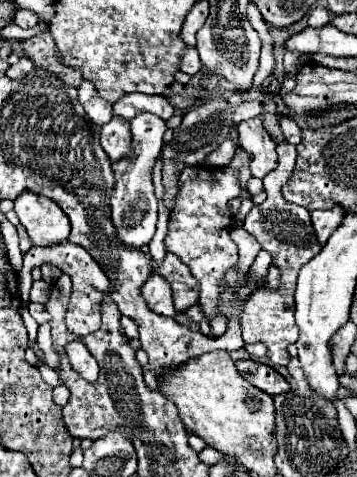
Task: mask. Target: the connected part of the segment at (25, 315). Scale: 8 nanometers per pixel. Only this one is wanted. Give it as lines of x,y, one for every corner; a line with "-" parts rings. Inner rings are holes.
25,302
22,303
20,314
21,314
21,317
23,318
25,327
27,328
27,333
28,333
29,339
31,341
36,342
37,331
39,328
39,325
33,319
33,317
30,315
27,305
28,305
28,303
25,303

